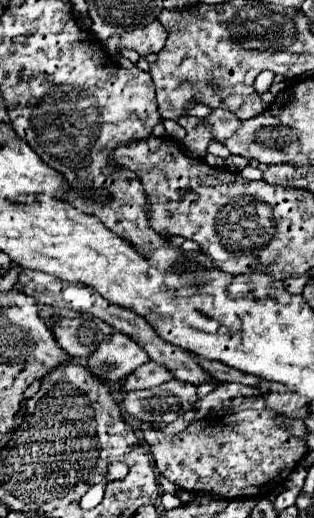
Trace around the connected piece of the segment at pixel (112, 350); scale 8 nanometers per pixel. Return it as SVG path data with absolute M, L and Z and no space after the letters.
M115 332L107 336L87 358L87 370L93 378L113 384L127 378L147 360L147 354L143 354L143 350L139 350L139 346L131 342L131 338Z

